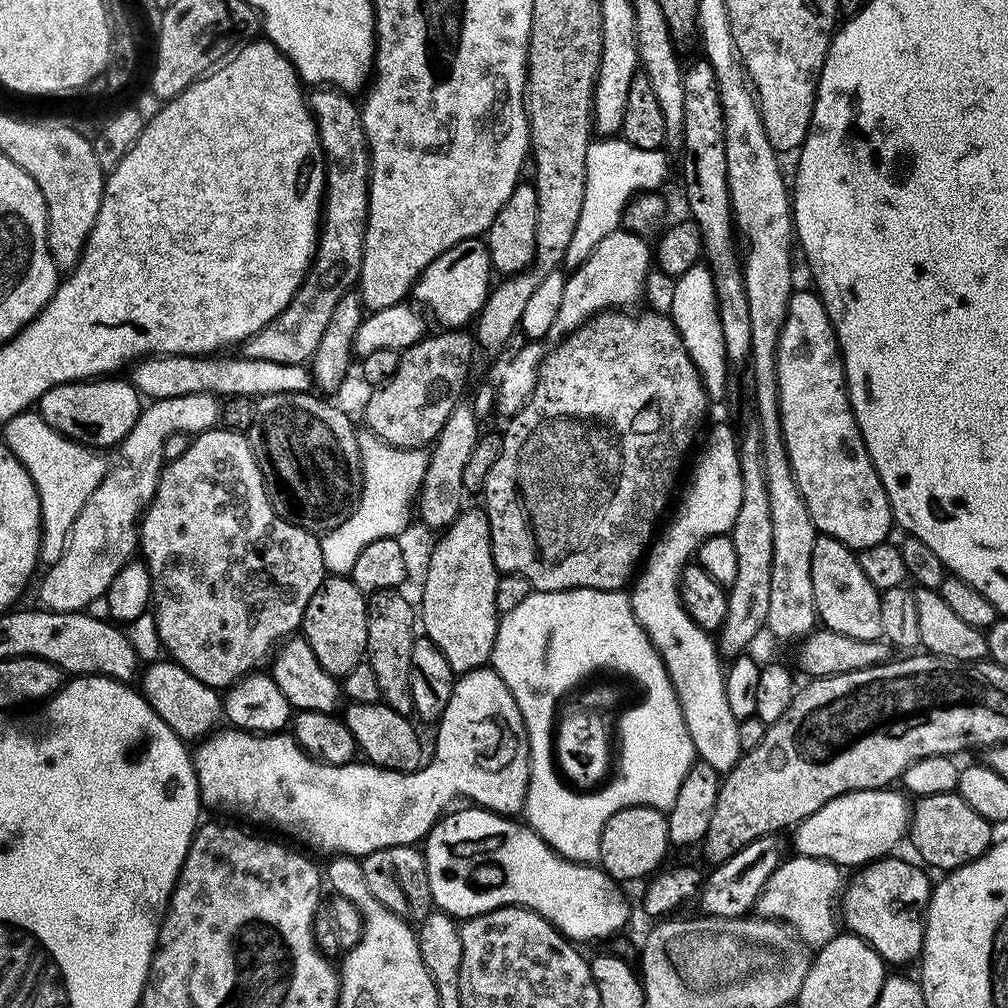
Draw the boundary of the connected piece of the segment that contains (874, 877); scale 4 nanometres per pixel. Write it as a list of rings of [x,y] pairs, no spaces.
[[[896,854],[874,860],[863,865],[842,892],[843,927],[860,936],[889,965],[913,963],[924,945],[924,914],[934,884],[928,881],[929,873],[916,864],[899,860]]]

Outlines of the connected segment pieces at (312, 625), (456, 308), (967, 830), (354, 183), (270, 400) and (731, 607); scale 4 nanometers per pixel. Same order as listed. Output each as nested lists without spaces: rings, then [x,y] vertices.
[[[329,575],[320,583],[318,590],[314,590],[314,598],[310,598],[306,606],[302,635],[310,650],[314,650],[314,658],[318,658],[322,670],[343,678],[365,659],[368,651],[367,609],[365,593],[360,592],[347,575]]]
[[[480,238],[463,240],[450,246],[450,250],[438,254],[438,258],[426,266],[420,279],[412,285],[411,295],[416,296],[417,305],[425,304],[432,311],[433,318],[440,326],[448,330],[460,330],[471,325],[480,315],[493,283],[492,276],[494,269],[487,243]]]
[[[959,792],[922,796],[915,803],[910,812],[910,840],[912,836],[912,844],[921,856],[919,859],[929,869],[941,868],[941,873],[947,874],[953,868],[961,868],[974,862],[992,847],[994,825],[982,818],[982,814],[976,813],[960,797]]]
[[[320,86],[315,89],[316,92],[307,97],[308,106],[312,110],[312,117],[316,120],[316,132],[320,136],[320,151],[324,154],[324,202],[322,205],[322,215],[320,217],[320,235],[316,238],[316,253],[312,255],[312,264],[308,267],[308,273],[304,276],[300,289],[292,295],[292,301],[278,313],[273,320],[262,330],[258,330],[249,340],[243,341],[243,355],[250,358],[264,358],[266,362],[286,362],[287,364],[304,364],[311,361],[314,350],[318,342],[322,342],[322,334],[326,330],[326,322],[330,322],[330,314],[334,314],[334,306],[338,306],[338,298],[342,298],[359,281],[360,267],[364,257],[364,235],[368,225],[368,143],[364,137],[364,123],[360,117],[361,109],[358,107],[351,95],[347,92],[339,91],[331,86]]]
[[[306,391],[295,392],[294,394],[274,394],[273,396],[259,397],[257,404],[260,405],[256,408],[256,417],[252,420],[252,429],[247,429],[246,435],[252,447],[254,458],[258,462],[258,470],[262,470],[262,478],[264,479],[264,485],[268,491],[268,497],[272,503],[273,510],[286,522],[290,522],[294,526],[305,528],[305,530],[313,534],[325,534],[334,530],[335,527],[342,526],[348,519],[348,516],[357,508],[360,494],[363,490],[363,470],[360,466],[358,428],[352,425],[351,418],[342,409],[335,408],[328,401],[331,399],[321,398],[319,395],[316,395],[317,397],[312,395],[313,393],[311,391]]]
[[[759,427],[748,428],[738,440],[738,466],[742,474],[742,506],[731,530],[738,554],[738,575],[727,589],[726,622],[718,633],[721,657],[735,658],[749,651],[748,643],[765,631],[770,614],[770,566],[774,566],[774,522],[770,519],[770,494],[766,494],[766,470],[762,462]]]

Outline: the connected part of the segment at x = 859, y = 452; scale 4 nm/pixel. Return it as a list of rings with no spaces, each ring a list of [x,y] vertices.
[[[793,291],[788,303],[788,313],[784,318],[784,325],[778,338],[778,350],[776,351],[776,377],[778,378],[778,398],[780,399],[780,429],[784,435],[786,454],[790,462],[790,470],[794,474],[794,482],[798,482],[798,490],[806,502],[806,510],[810,510],[810,518],[814,522],[817,533],[822,536],[829,536],[846,547],[859,550],[866,546],[878,546],[889,539],[888,531],[894,528],[892,519],[892,503],[888,501],[886,490],[876,473],[874,462],[866,450],[866,442],[858,430],[858,422],[852,413],[852,404],[848,400],[848,384],[844,381],[844,360],[840,356],[840,344],[836,341],[836,331],[826,314],[826,306],[820,300],[815,291],[800,292]]]

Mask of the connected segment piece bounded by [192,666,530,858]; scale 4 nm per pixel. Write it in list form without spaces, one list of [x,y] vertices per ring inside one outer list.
[[[485,666],[475,668],[472,672],[465,672],[453,683],[450,702],[446,702],[446,710],[441,714],[436,728],[436,749],[432,752],[432,761],[425,763],[416,769],[415,772],[405,772],[403,774],[390,774],[386,768],[378,768],[374,764],[367,762],[353,762],[334,766],[333,764],[324,764],[321,760],[314,760],[307,756],[298,746],[298,742],[291,734],[284,732],[274,732],[271,734],[261,734],[259,732],[241,732],[238,728],[231,726],[223,730],[217,730],[204,737],[195,745],[194,755],[192,756],[192,765],[196,771],[196,781],[200,791],[200,803],[205,809],[221,808],[224,812],[233,812],[236,816],[241,816],[244,820],[253,820],[256,824],[276,823],[282,831],[288,836],[301,836],[312,848],[317,848],[320,852],[327,854],[343,854],[363,858],[371,854],[374,850],[382,850],[390,846],[399,844],[419,845],[427,837],[428,831],[436,825],[442,813],[449,807],[448,803],[456,795],[465,796],[465,801],[473,805],[486,808],[489,812],[498,812],[501,816],[511,817],[512,812],[519,813],[524,806],[524,799],[528,797],[528,781],[530,779],[530,753],[528,751],[528,727],[524,724],[522,714],[518,710],[518,702],[514,702],[514,694],[502,682],[502,678],[493,668]]]

